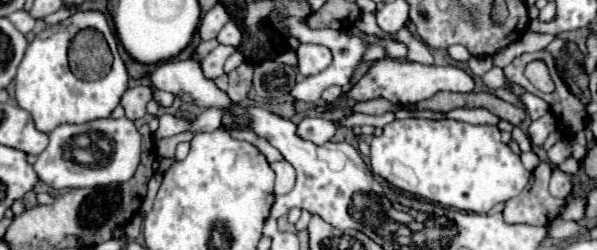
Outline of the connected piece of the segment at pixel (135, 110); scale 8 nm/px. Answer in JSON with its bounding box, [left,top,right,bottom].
[121,85,153,121]

